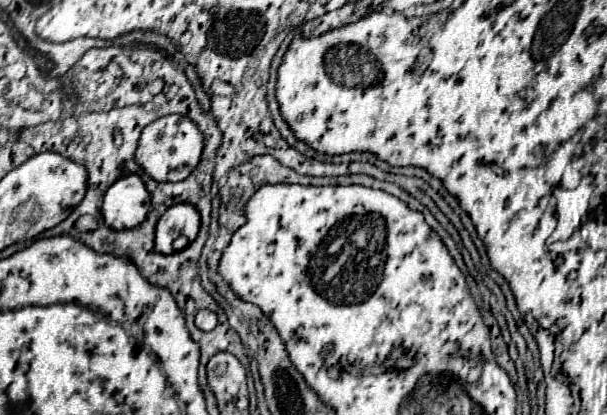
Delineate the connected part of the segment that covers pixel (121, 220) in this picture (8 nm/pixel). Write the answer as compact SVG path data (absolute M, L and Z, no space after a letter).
M139 174L119 178L103 200L103 220L113 230L129 230L139 226L151 210L151 194Z

